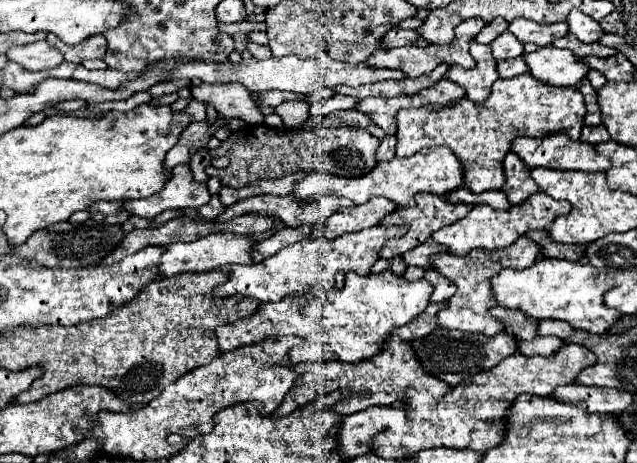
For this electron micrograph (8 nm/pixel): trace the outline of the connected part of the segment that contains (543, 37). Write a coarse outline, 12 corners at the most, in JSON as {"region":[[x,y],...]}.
{"region":[[514,19],[508,27],[522,43],[550,45],[568,33],[566,23]]}

